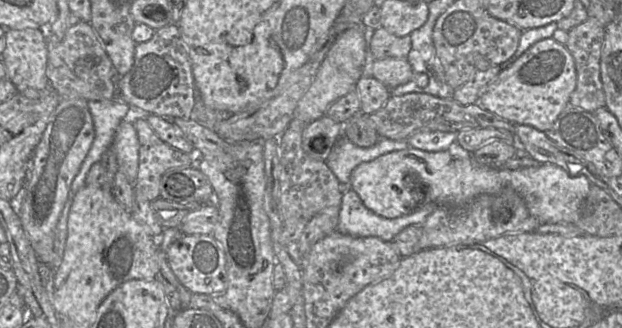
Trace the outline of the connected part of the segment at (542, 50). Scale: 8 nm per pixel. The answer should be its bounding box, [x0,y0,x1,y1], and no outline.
[476,37,576,132]

